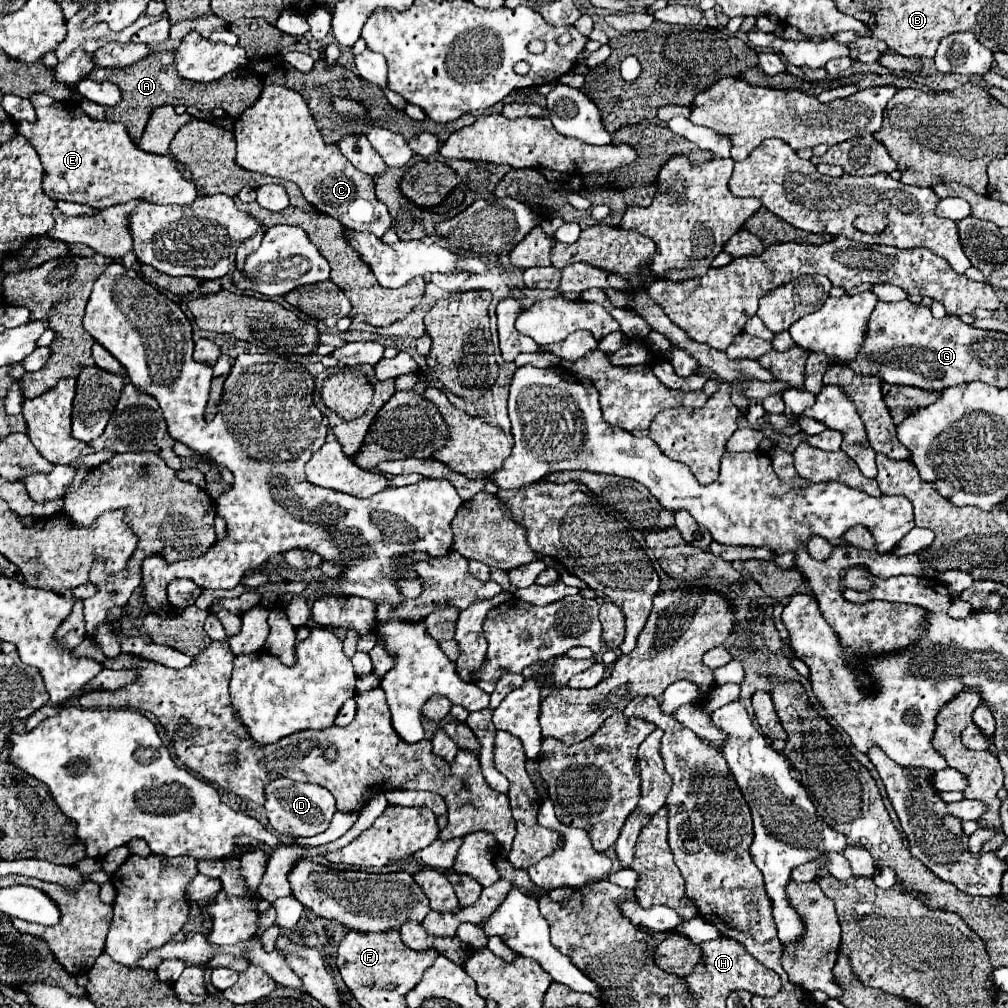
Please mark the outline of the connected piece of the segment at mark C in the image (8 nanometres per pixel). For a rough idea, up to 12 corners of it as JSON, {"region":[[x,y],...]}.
{"region":[[265,85],[235,163],[295,181],[319,213],[377,237],[373,177],[321,139],[297,91]]}

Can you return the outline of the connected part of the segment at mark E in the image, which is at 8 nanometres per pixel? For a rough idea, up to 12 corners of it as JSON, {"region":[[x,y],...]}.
{"region":[[33,93],[17,121],[53,201],[191,205],[169,155],[77,101]]}

